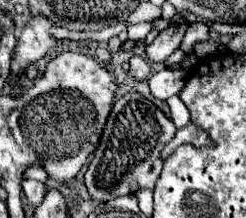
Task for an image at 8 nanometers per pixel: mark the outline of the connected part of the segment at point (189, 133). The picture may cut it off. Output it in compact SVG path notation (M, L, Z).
M188 123L186 127L182 127L182 129L176 133L176 137L162 150L160 154L162 160L169 157L177 147L184 145L184 143L190 143L190 145L194 145L194 147L210 147L210 145L214 145L212 139L208 137L208 133L206 133L204 129L200 129L200 127L194 125L194 123Z

